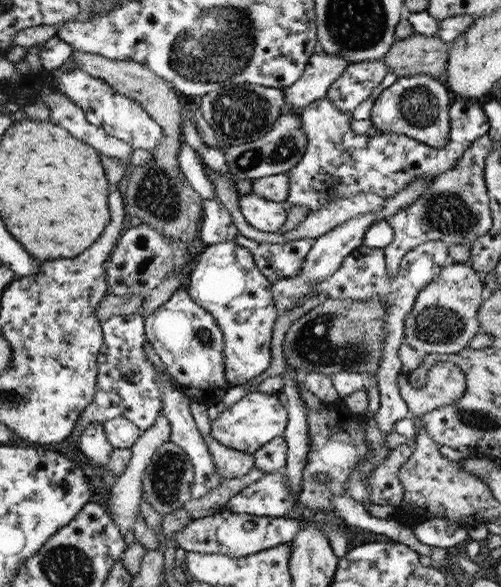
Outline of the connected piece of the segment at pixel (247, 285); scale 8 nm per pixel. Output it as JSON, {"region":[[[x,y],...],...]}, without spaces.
{"region":[[[218,243],[205,248],[185,279],[190,298],[207,310],[223,333],[225,379],[229,387],[243,385],[270,367],[271,332],[278,313],[273,307],[272,283],[255,265],[251,252],[236,243]]]}

